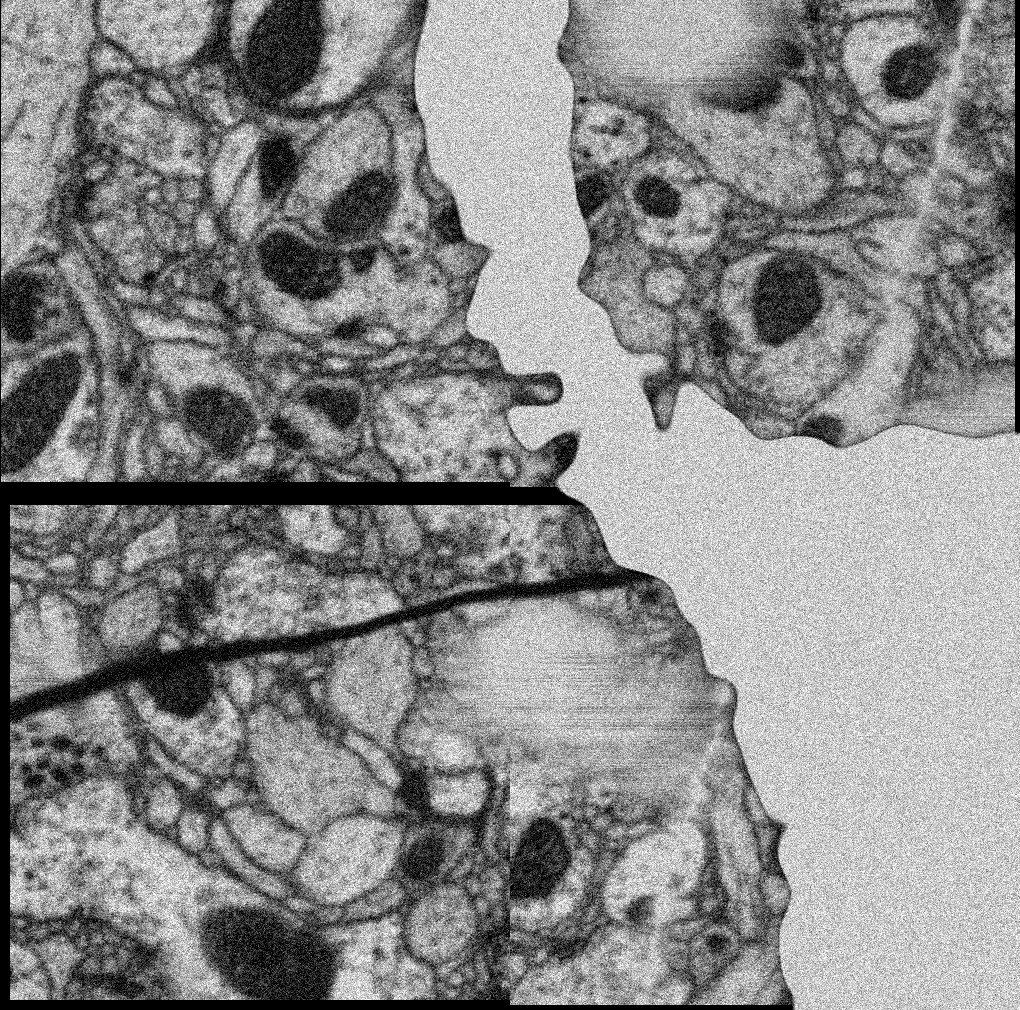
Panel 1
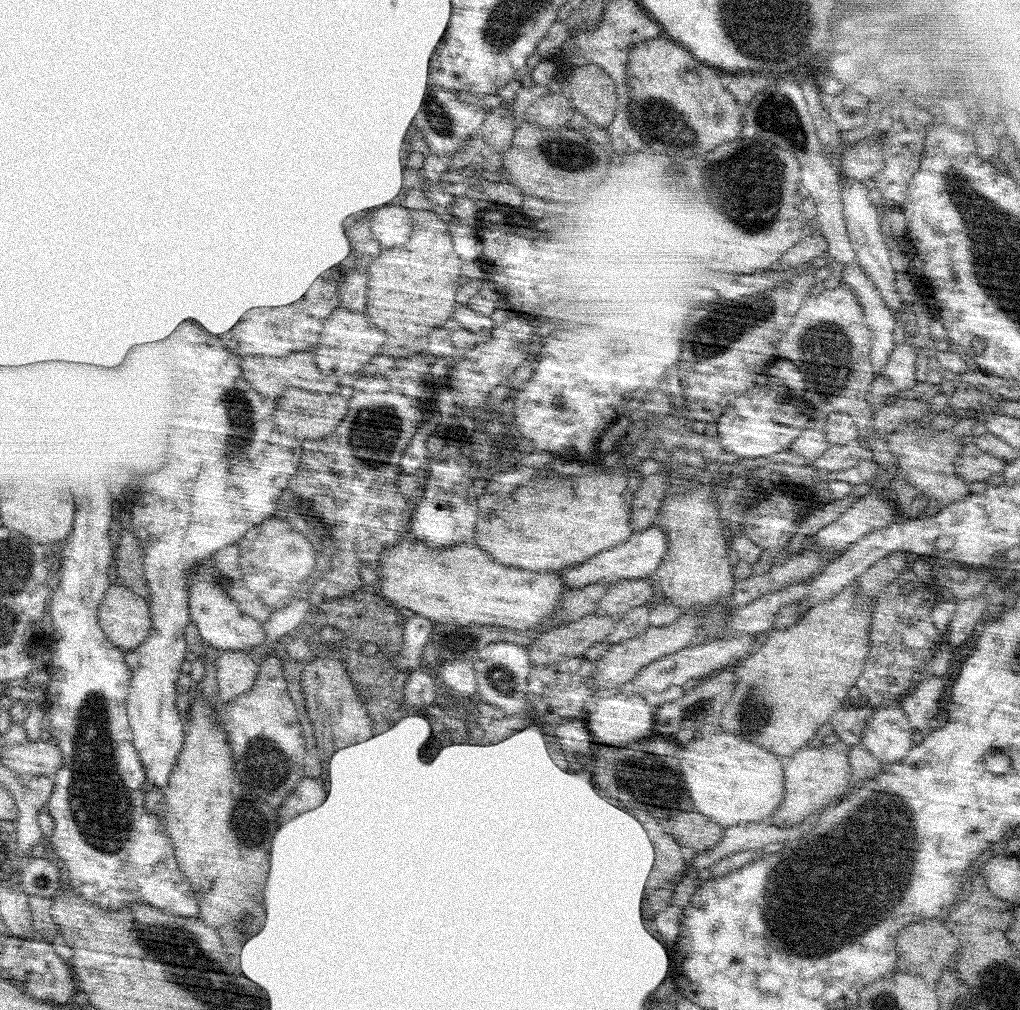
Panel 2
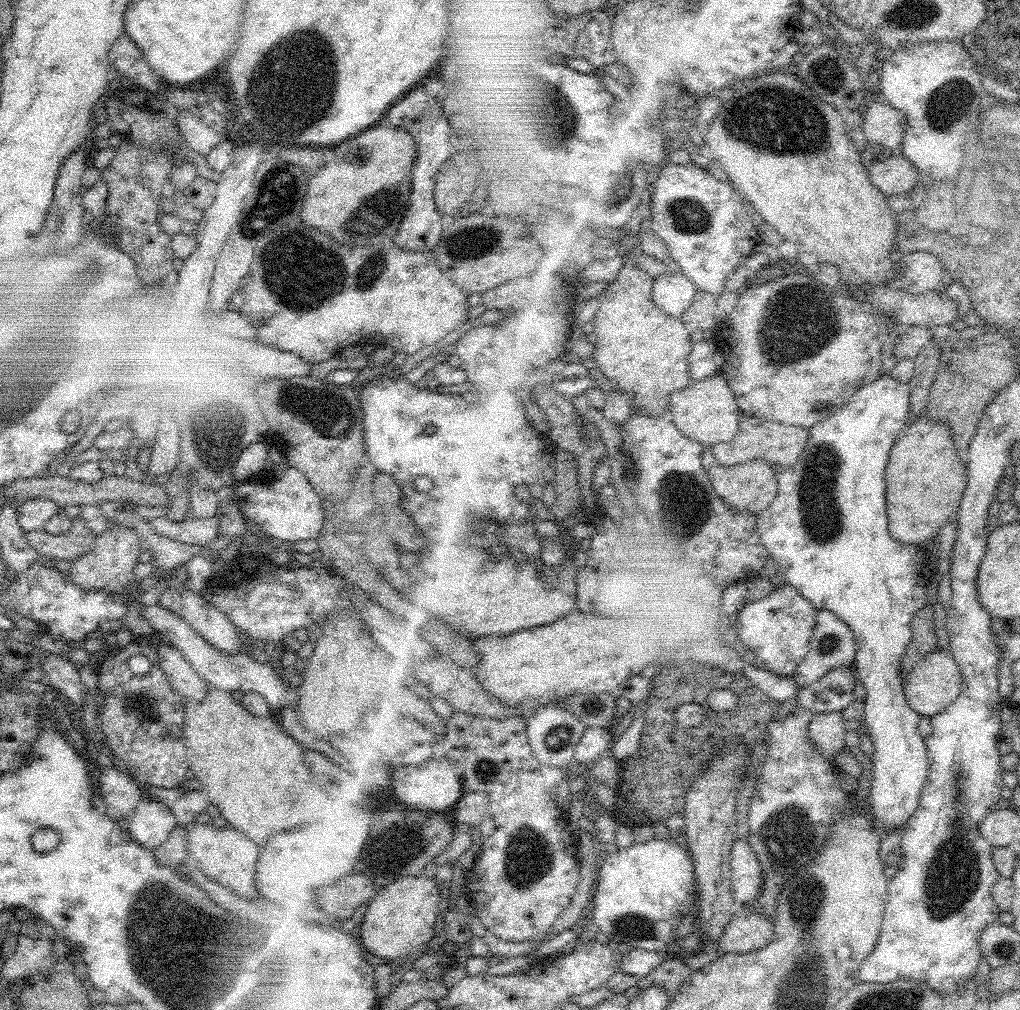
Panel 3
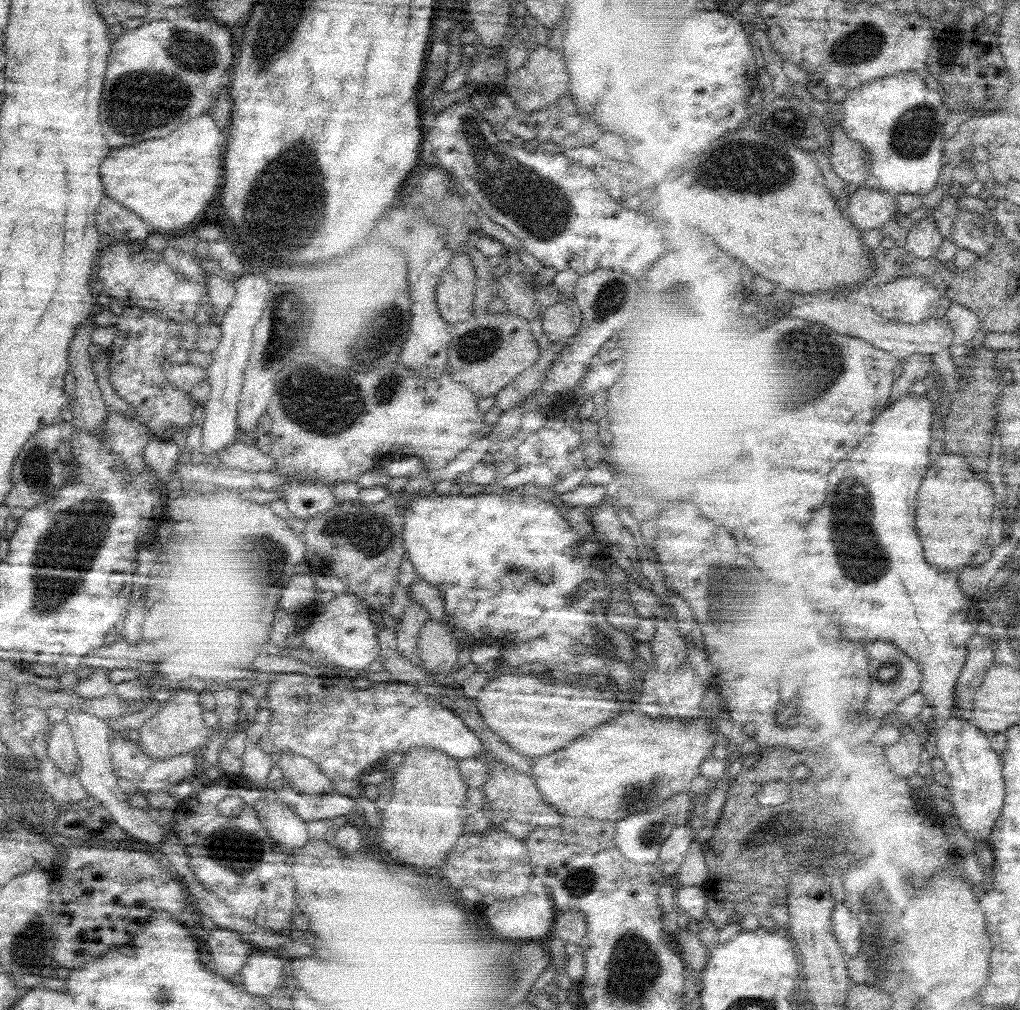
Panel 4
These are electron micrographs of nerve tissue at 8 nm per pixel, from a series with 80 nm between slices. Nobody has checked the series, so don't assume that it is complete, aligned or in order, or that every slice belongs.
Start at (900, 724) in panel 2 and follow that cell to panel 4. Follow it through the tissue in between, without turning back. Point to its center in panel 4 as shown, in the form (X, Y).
(260, 976)

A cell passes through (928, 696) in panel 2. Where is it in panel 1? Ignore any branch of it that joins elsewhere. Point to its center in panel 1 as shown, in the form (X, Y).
(165, 805)

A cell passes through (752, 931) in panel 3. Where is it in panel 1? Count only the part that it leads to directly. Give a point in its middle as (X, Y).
(780, 894)

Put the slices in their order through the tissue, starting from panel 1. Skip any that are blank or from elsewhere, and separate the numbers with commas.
1, 4, 3, 2

